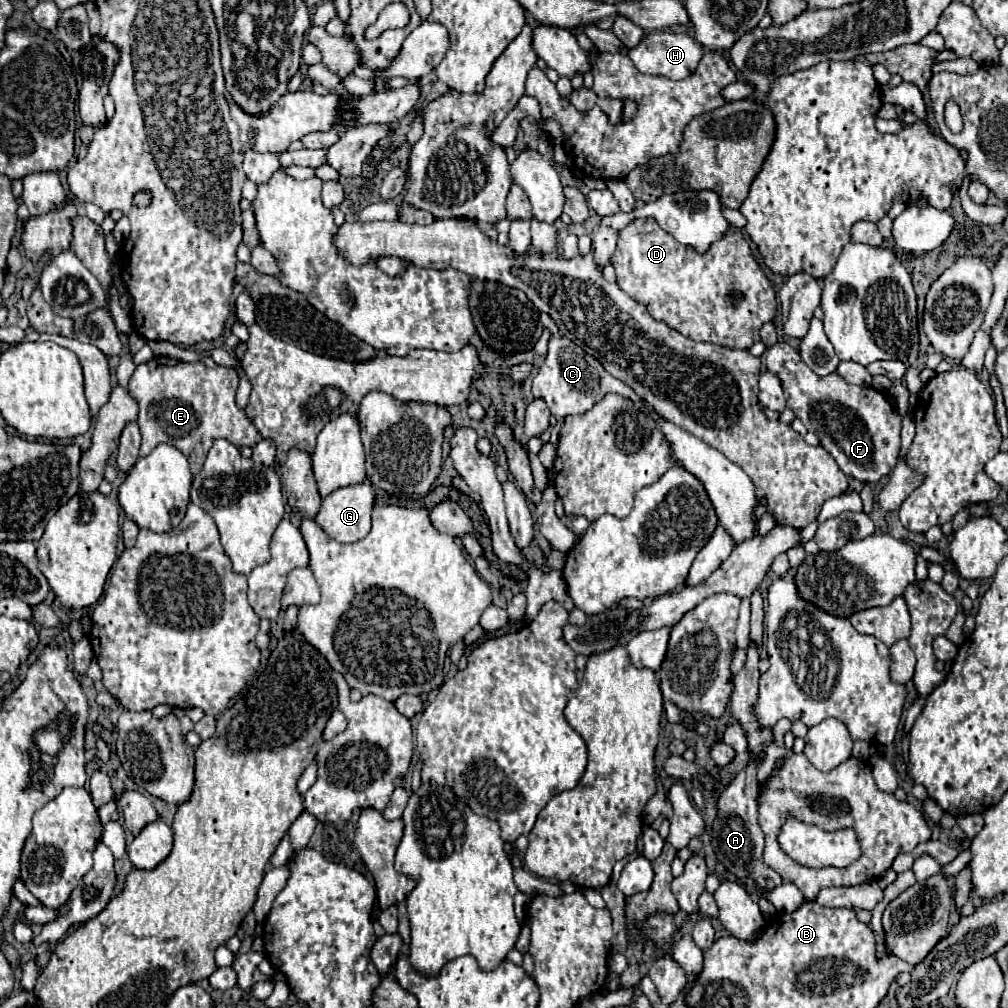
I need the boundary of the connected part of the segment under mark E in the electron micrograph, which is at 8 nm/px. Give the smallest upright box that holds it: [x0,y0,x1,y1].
[128,356,262,474]

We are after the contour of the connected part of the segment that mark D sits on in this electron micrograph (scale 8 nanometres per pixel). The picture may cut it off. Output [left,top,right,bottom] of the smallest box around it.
[612,220,776,348]

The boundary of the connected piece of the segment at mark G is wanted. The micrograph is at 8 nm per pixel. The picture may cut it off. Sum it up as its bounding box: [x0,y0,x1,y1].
[316,482,374,544]

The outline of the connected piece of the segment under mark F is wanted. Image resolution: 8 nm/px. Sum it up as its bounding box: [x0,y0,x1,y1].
[766,342,902,482]

